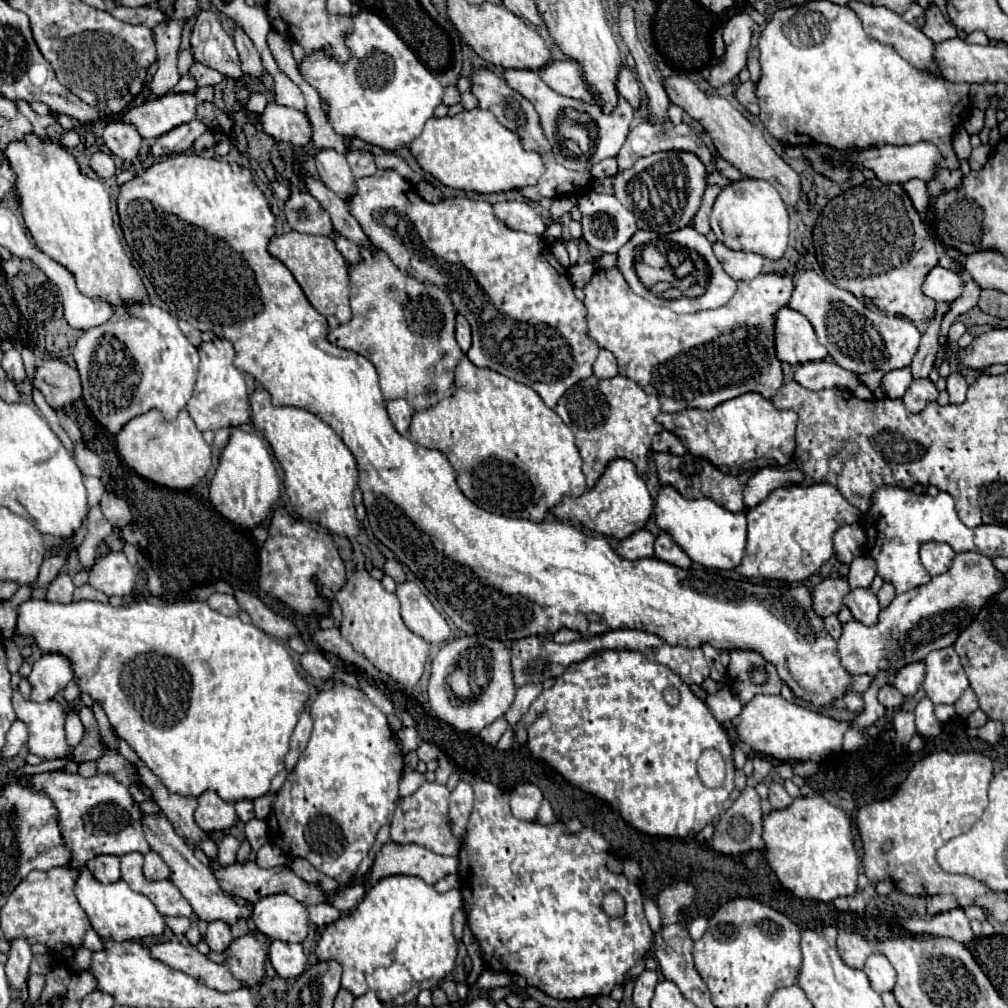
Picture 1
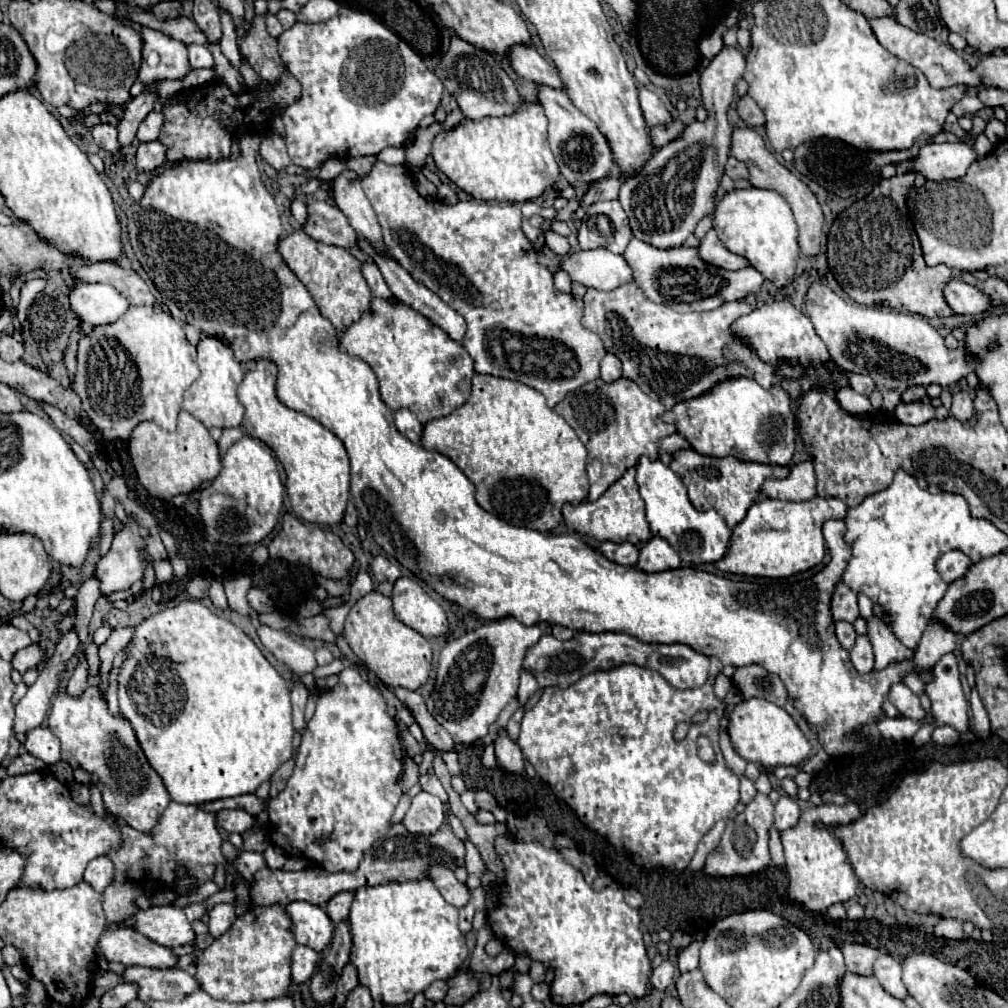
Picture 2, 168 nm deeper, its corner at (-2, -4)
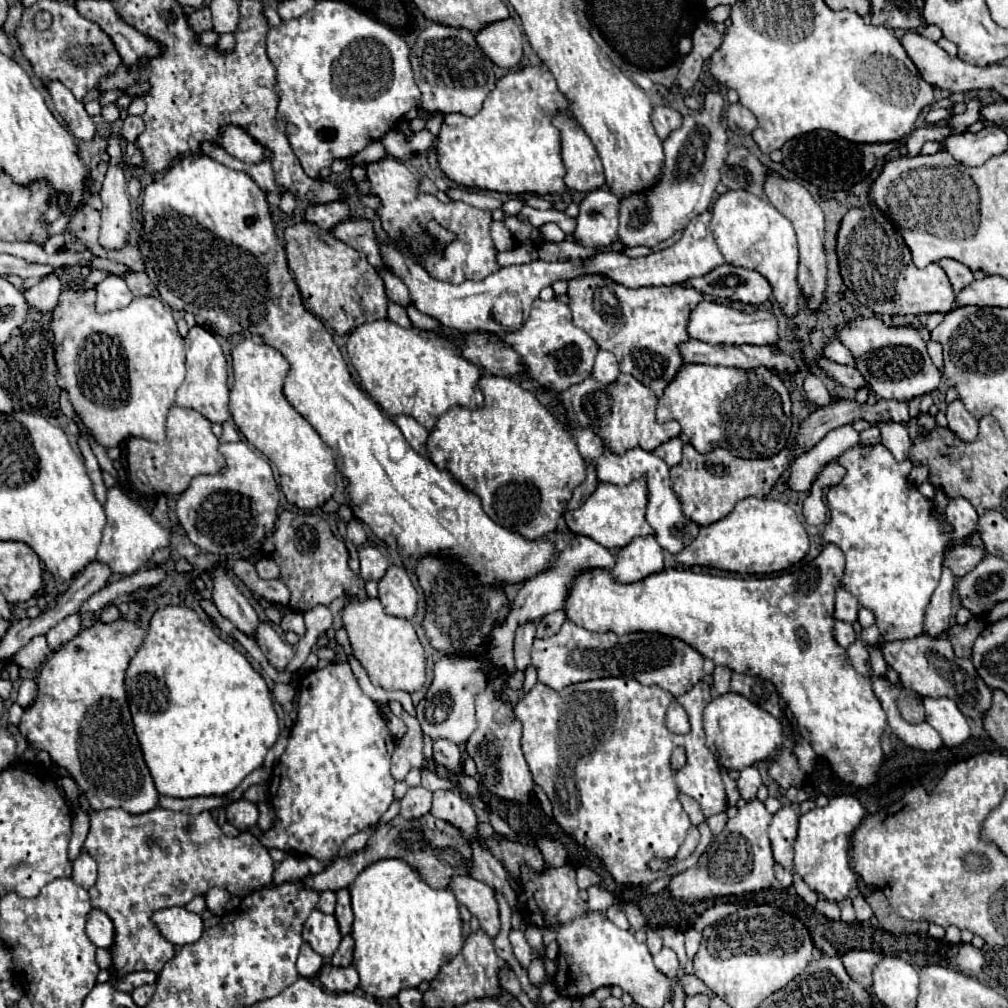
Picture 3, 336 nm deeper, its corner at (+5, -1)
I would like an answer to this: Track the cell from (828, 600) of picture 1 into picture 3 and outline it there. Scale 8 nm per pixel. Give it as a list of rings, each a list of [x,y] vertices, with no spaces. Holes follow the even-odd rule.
[[[844,589],[836,591],[836,611],[834,611],[836,619],[854,623],[858,619],[858,609],[860,609],[860,605],[852,593],[848,593]]]

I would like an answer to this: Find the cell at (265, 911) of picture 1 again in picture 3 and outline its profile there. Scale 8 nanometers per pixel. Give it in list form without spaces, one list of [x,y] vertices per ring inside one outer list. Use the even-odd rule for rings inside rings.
[[[314,909],[304,925],[304,933],[302,933],[304,941],[308,941],[312,945],[312,949],[316,953],[320,953],[324,959],[330,959],[334,955],[334,951],[340,945],[340,927],[336,923],[334,915],[324,915],[322,911]]]

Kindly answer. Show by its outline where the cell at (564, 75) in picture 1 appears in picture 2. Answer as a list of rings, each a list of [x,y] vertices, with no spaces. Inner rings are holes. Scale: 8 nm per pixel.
[[[515,46],[509,54],[509,62],[513,70],[535,84],[545,84],[555,90],[565,90],[563,80],[559,78],[559,70],[547,58],[543,58],[533,46]]]

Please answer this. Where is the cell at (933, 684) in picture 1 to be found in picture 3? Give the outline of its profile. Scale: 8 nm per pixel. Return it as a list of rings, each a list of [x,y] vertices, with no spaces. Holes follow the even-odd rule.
[[[942,697],[942,699],[924,699],[926,709],[926,723],[930,723],[942,737],[942,743],[946,747],[962,745],[970,739],[970,727],[966,717],[956,707],[954,699]]]

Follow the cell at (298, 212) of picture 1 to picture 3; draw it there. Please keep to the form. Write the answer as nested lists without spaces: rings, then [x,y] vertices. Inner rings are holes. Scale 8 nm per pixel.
[[[368,219],[344,221],[344,223],[338,223],[332,233],[336,239],[352,245],[362,257],[368,259],[368,263],[372,267],[376,267],[378,271],[388,271],[388,265],[384,263],[384,259],[380,255],[380,245],[376,241],[372,221],[368,221]]]

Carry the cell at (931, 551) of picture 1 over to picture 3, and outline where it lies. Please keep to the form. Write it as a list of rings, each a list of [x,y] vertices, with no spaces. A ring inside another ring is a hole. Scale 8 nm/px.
[[[956,545],[950,553],[946,553],[944,565],[948,565],[956,577],[964,577],[982,561],[984,555],[986,555],[986,551],[982,547]]]

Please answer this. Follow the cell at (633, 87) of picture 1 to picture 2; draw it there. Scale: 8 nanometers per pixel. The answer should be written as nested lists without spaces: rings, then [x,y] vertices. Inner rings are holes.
[[[639,86],[639,102],[641,102],[641,110],[643,110],[643,118],[649,126],[657,126],[657,124],[667,124],[671,120],[669,110],[665,108],[665,104],[659,100],[659,96],[651,90],[647,90],[645,86]]]

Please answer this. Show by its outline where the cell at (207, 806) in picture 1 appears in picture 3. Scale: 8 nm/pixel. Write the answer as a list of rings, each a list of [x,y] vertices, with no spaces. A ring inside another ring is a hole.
[[[238,799],[234,803],[228,805],[226,809],[226,819],[238,829],[238,831],[246,831],[250,827],[256,825],[258,821],[258,807],[252,801],[246,799]]]

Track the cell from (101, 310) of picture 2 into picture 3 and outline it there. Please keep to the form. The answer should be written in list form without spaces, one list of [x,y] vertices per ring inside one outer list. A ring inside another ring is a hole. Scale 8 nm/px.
[[[108,275],[104,281],[100,281],[96,285],[96,291],[98,291],[96,309],[100,313],[122,309],[122,307],[126,307],[134,299],[134,295],[128,289],[126,281],[122,277],[118,277],[118,275]]]

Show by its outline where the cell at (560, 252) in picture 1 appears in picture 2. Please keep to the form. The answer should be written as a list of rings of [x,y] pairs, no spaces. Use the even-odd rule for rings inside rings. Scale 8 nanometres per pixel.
[[[561,268],[555,272],[555,288],[563,292],[571,292],[571,276]]]

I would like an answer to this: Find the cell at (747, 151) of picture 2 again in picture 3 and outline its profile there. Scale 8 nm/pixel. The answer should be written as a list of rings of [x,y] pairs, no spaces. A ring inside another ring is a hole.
[[[770,173],[764,185],[764,193],[768,201],[792,223],[796,237],[798,237],[798,249],[800,249],[800,267],[798,267],[798,287],[806,299],[806,305],[810,311],[820,311],[820,305],[824,301],[826,293],[826,251],[824,251],[824,213],[820,205],[814,201],[814,197],[808,193],[806,187],[802,187],[796,181],[784,179],[778,173]]]

